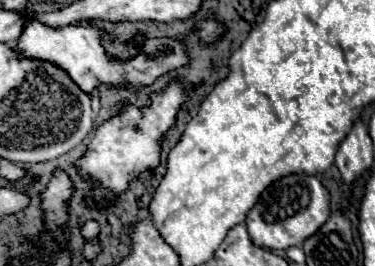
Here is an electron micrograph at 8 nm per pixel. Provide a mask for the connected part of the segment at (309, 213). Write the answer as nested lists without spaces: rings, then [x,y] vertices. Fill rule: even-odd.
[[[291,174],[273,182],[247,214],[247,232],[255,246],[269,250],[287,250],[301,246],[329,218],[329,192],[309,174]]]

